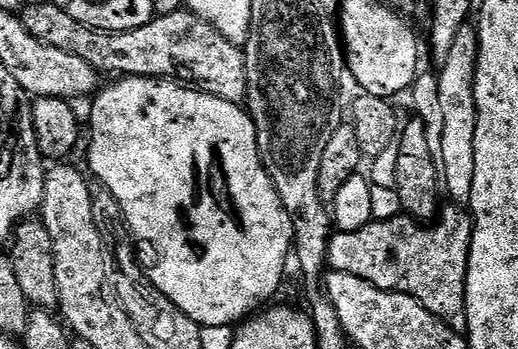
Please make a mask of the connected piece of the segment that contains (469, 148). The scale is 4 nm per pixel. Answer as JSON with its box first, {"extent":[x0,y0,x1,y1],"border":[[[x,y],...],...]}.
{"extent":[410,23,478,207],"border":[[[466,23],[454,35],[450,55],[439,66],[440,78],[424,72],[417,76],[410,90],[415,116],[426,128],[426,141],[431,158],[440,166],[442,185],[453,202],[461,207],[471,206],[474,187],[474,131],[476,130],[476,64],[478,63],[478,39],[476,29]]]}

